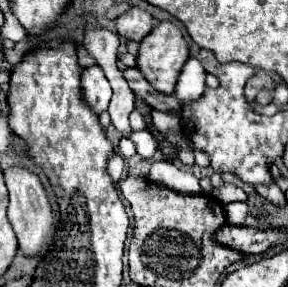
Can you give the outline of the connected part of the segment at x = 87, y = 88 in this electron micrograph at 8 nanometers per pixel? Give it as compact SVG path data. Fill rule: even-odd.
M89 66L83 70L81 88L83 88L85 100L97 114L107 110L109 100L111 100L111 86L109 86L103 70L99 70L99 66Z

